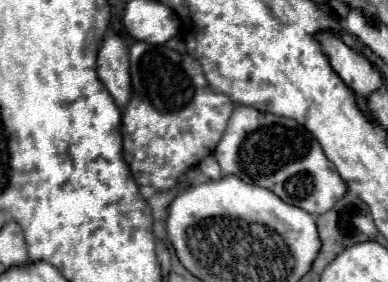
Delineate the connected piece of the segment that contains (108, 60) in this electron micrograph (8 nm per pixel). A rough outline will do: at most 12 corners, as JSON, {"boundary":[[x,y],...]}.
{"boundary":[[118,35],[98,51],[98,77],[124,109],[132,93],[128,47]]}

